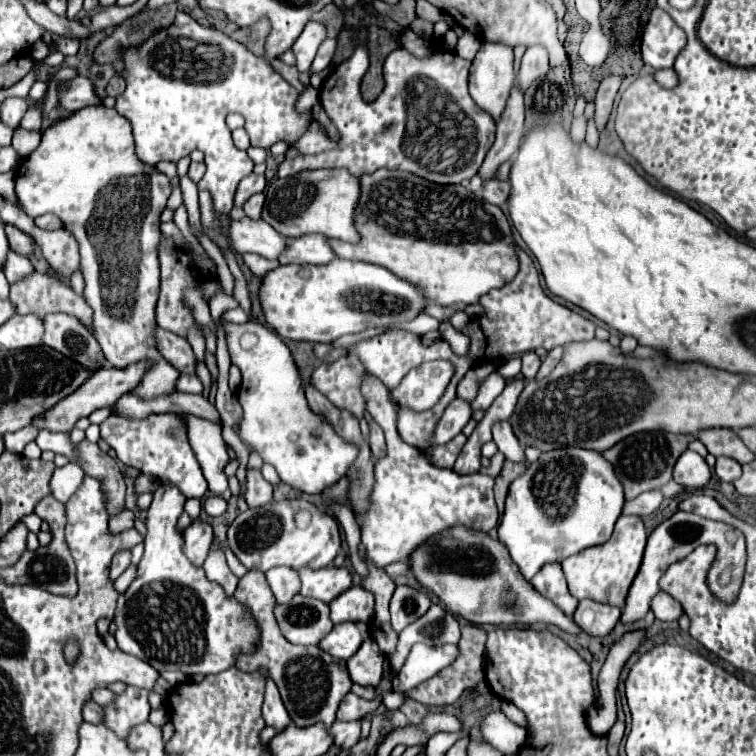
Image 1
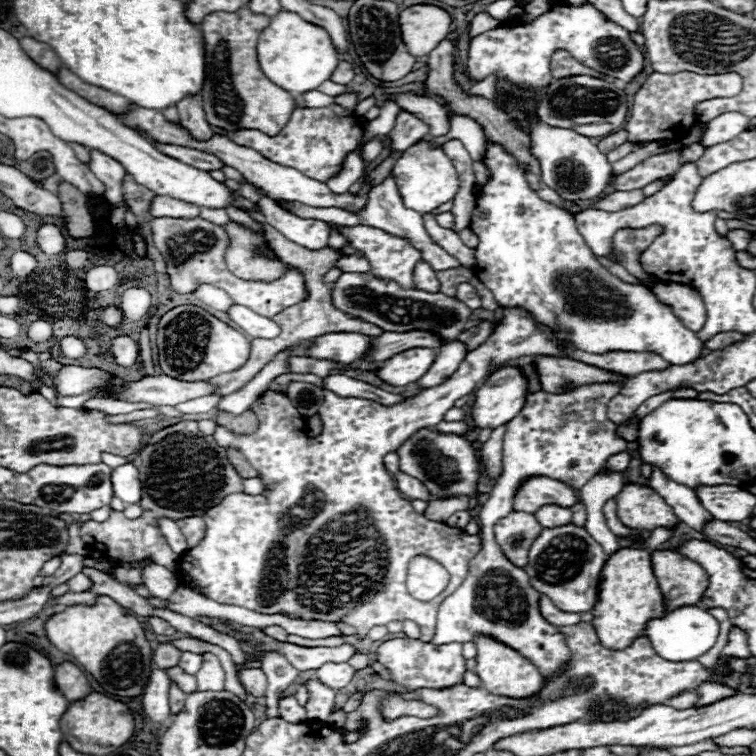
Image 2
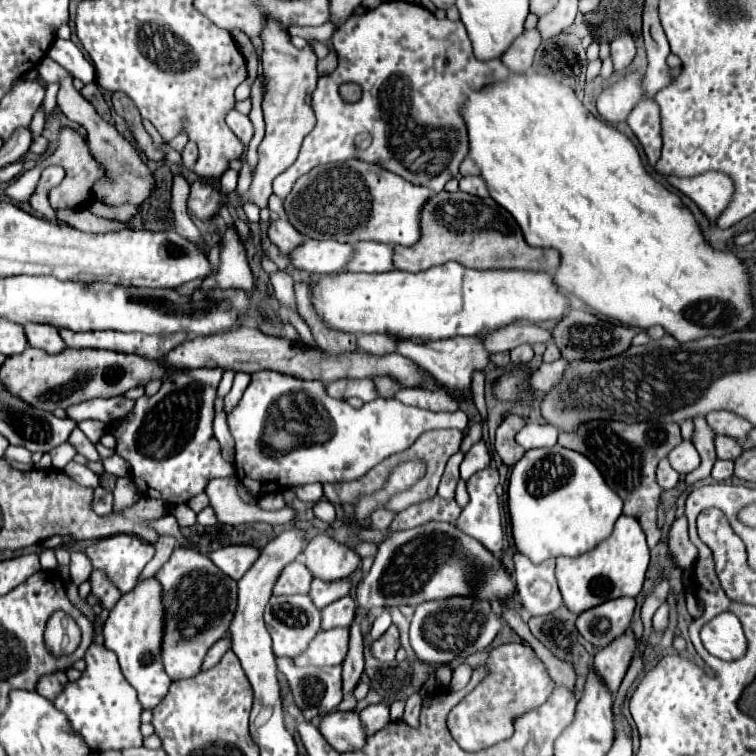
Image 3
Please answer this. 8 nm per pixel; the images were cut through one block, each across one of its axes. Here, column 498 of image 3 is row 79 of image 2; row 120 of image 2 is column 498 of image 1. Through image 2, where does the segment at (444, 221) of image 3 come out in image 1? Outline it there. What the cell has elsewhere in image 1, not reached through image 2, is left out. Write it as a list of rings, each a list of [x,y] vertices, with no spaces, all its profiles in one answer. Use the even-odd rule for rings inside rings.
[[[376,170],[374,174],[362,174],[360,204],[356,204],[356,232],[360,232],[360,242],[356,244],[328,240],[338,258],[384,266],[402,280],[422,288],[428,300],[440,306],[476,304],[480,296],[492,288],[504,286],[518,274],[518,258],[508,218],[494,204],[476,200],[474,194],[460,184],[444,186],[400,170]]]

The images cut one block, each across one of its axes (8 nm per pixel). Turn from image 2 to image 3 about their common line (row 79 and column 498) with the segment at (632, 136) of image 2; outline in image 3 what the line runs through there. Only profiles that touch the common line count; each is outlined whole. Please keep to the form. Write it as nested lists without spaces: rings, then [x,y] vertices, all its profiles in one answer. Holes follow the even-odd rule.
[[[504,644],[490,652],[488,656],[490,674],[486,680],[474,688],[460,704],[456,704],[448,714],[448,730],[452,738],[464,750],[480,750],[504,740],[506,734],[512,734],[512,720],[540,704],[552,692],[552,678],[548,676],[544,664],[534,654],[530,646],[524,644]]]

